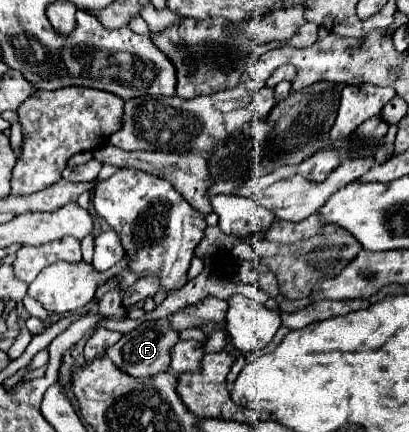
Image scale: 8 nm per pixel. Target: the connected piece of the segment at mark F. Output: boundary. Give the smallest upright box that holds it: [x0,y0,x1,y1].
[106,318,180,378]

